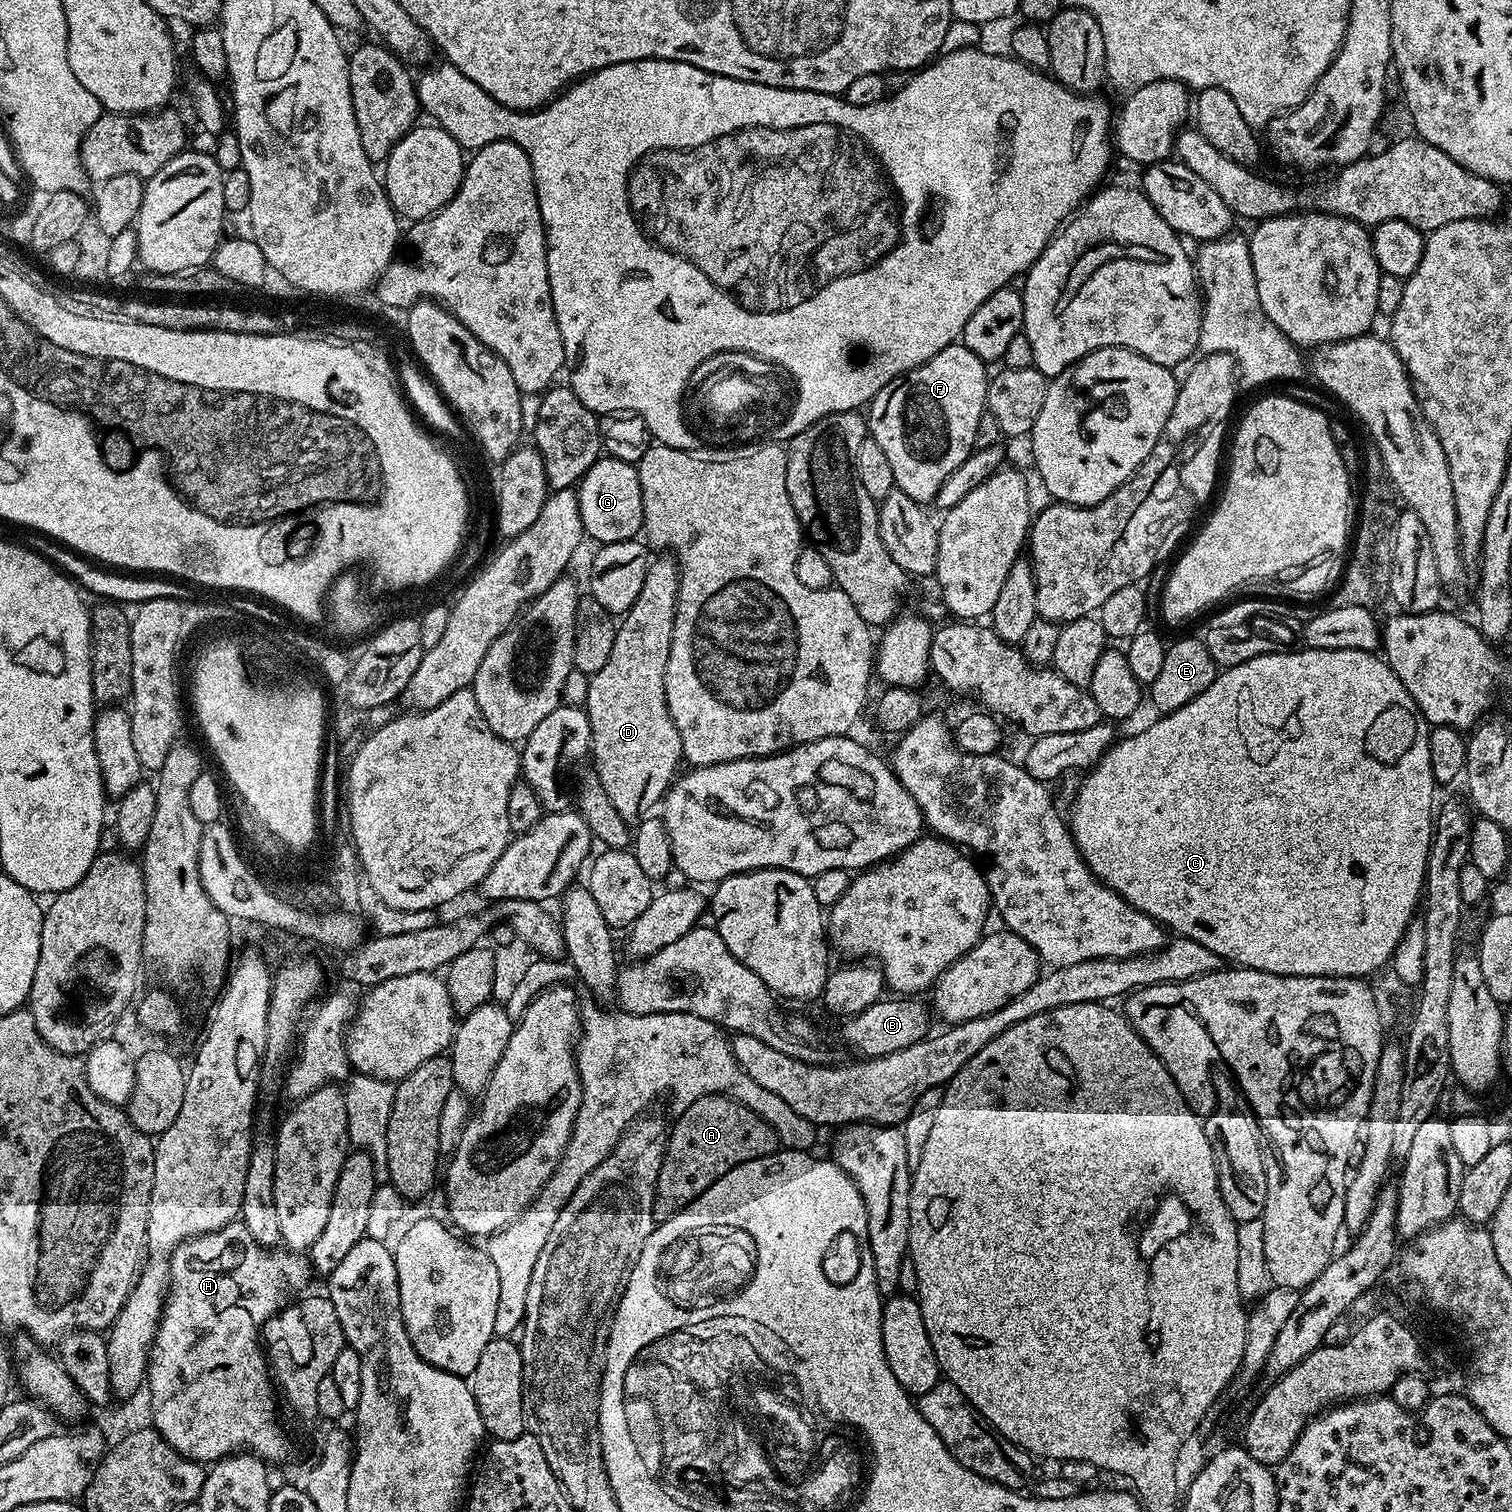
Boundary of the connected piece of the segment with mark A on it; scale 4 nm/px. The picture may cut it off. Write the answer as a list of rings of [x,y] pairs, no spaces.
[[[703,1096],[677,1116],[680,1117],[677,1118],[676,1125],[673,1128],[671,1125],[667,1133],[668,1146],[664,1150],[664,1161],[656,1183],[656,1197],[652,1203],[652,1218],[656,1222],[668,1220],[678,1214],[687,1204],[697,1200],[707,1188],[714,1186],[714,1182],[718,1182],[722,1174],[739,1168],[742,1162],[770,1156],[778,1148],[774,1129],[761,1116],[754,1114],[754,1110],[742,1106],[729,1096]]]

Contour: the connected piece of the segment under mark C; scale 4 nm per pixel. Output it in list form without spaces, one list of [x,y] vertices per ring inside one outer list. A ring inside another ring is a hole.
[[[1301,647],[1299,650],[1262,654],[1258,658],[1250,658],[1250,662],[1242,662],[1233,668],[1223,669],[1217,675],[1216,680],[1210,682],[1210,686],[1206,686],[1206,690],[1202,694],[1198,694],[1198,698],[1194,698],[1194,702],[1186,702],[1186,706],[1156,719],[1160,720],[1154,721],[1149,728],[1142,729],[1137,736],[1128,736],[1125,740],[1117,739],[1112,747],[1105,752],[1104,757],[1085,775],[1089,776],[1081,782],[1080,789],[1076,792],[1076,801],[1072,804],[1072,820],[1070,816],[1072,840],[1083,854],[1088,869],[1094,873],[1096,879],[1101,880],[1105,888],[1119,894],[1127,904],[1163,924],[1165,929],[1172,931],[1173,928],[1173,933],[1176,936],[1184,936],[1187,940],[1193,940],[1206,946],[1206,950],[1218,954],[1221,961],[1232,966],[1253,968],[1279,976],[1355,976],[1357,978],[1368,978],[1371,972],[1378,971],[1383,964],[1385,967],[1391,961],[1392,955],[1396,953],[1400,941],[1408,933],[1408,929],[1421,907],[1422,897],[1425,895],[1425,876],[1434,827],[1432,795],[1438,791],[1438,785],[1430,766],[1430,742],[1428,741],[1430,725],[1418,710],[1414,698],[1410,698],[1406,686],[1402,686],[1398,674],[1394,674],[1388,661],[1379,655],[1362,650],[1314,650]]]

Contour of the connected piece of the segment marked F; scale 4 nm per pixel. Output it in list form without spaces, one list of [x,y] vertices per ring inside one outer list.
[[[957,342],[938,350],[934,358],[922,362],[917,368],[893,378],[870,401],[866,412],[870,439],[878,442],[886,458],[890,458],[896,487],[910,494],[910,498],[919,504],[931,505],[942,490],[942,484],[950,478],[950,474],[954,474],[954,470],[962,466],[962,462],[966,462],[966,458],[976,448],[978,422],[986,415],[988,407],[990,372],[984,368],[987,368],[985,361],[980,360],[978,354],[970,351],[964,343]]]

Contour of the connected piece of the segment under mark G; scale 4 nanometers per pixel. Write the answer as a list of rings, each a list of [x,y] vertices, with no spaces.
[[[607,454],[601,455],[600,459],[586,470],[586,474],[578,485],[578,506],[582,514],[582,526],[585,537],[589,541],[597,540],[597,545],[613,544],[623,540],[635,540],[641,535],[644,527],[644,510],[642,508],[642,486],[638,482],[638,467],[627,464],[618,458]]]

